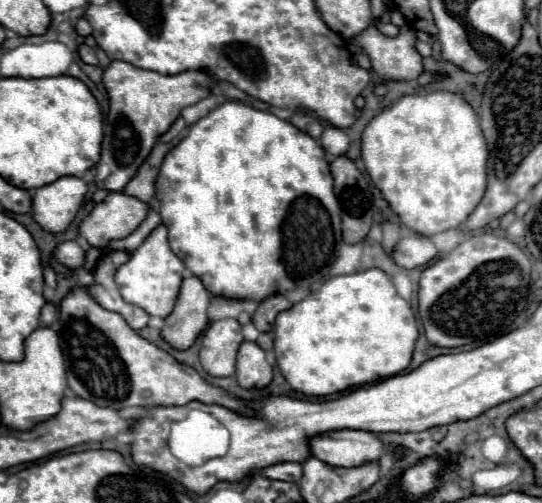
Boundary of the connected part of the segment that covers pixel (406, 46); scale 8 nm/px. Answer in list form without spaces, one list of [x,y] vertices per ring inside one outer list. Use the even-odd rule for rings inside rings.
[[[408,24],[394,38],[380,34],[376,26],[368,26],[364,34],[358,34],[350,42],[368,54],[372,70],[382,80],[416,80],[424,72],[424,58],[416,50],[416,34]]]

